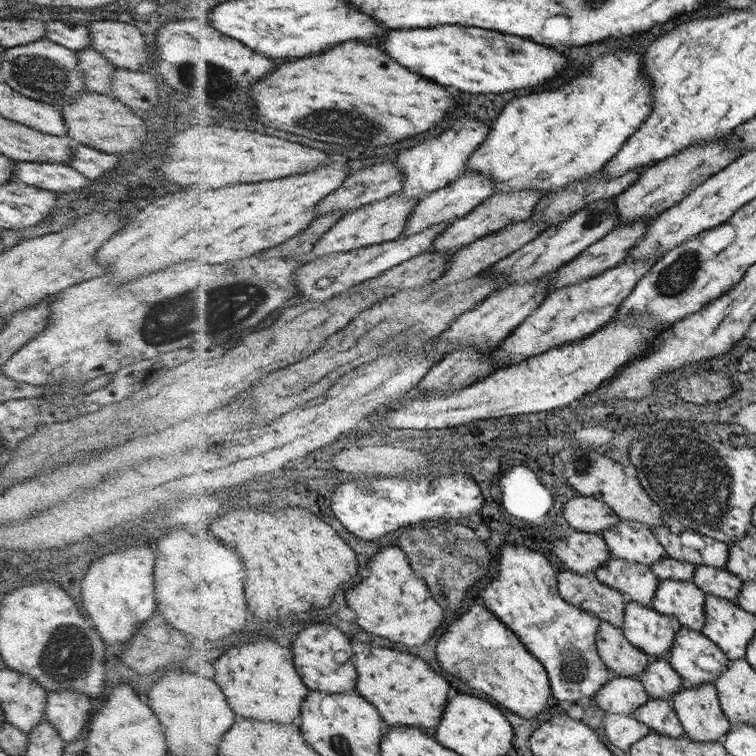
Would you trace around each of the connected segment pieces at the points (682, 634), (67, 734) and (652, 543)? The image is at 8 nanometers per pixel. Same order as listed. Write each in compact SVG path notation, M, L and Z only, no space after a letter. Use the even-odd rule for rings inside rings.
M681 625L675 646L671 649L669 662L693 686L715 682L729 665L729 658L712 639L701 631Z
M77 690L47 691L45 718L66 742L74 742L89 724L90 698Z
M618 520L619 524L602 532L614 556L648 566L667 557L667 549L659 542L651 527L642 522Z

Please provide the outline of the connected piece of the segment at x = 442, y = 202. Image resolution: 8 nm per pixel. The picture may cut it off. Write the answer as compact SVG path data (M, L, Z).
M470 170L468 173L460 175L442 190L438 190L438 192L432 193L431 196L423 198L413 210L404 236L414 236L419 232L432 228L435 224L458 221L460 218L467 216L467 213L470 213L472 209L475 209L476 206L494 194L494 192L495 184L491 178L488 178L485 174L475 172L475 170Z

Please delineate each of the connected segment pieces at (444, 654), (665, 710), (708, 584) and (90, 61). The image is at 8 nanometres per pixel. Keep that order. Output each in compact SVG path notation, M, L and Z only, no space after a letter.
M476 601L439 639L438 658L446 672L462 678L466 686L484 692L522 718L536 718L548 704L551 682L546 667L524 646L523 641L482 602Z
M650 698L647 704L632 712L632 716L638 722L647 724L651 730L655 730L660 734L665 734L672 738L684 735L683 726L670 700Z
M708 564L696 565L693 583L705 592L705 595L719 595L730 602L736 602L743 581L726 568L716 568Z
M91 46L88 49L76 50L75 53L78 55L78 66L84 73L85 90L112 96L116 66Z

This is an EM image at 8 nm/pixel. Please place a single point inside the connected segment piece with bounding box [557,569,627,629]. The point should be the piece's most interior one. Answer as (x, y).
(583, 591)

